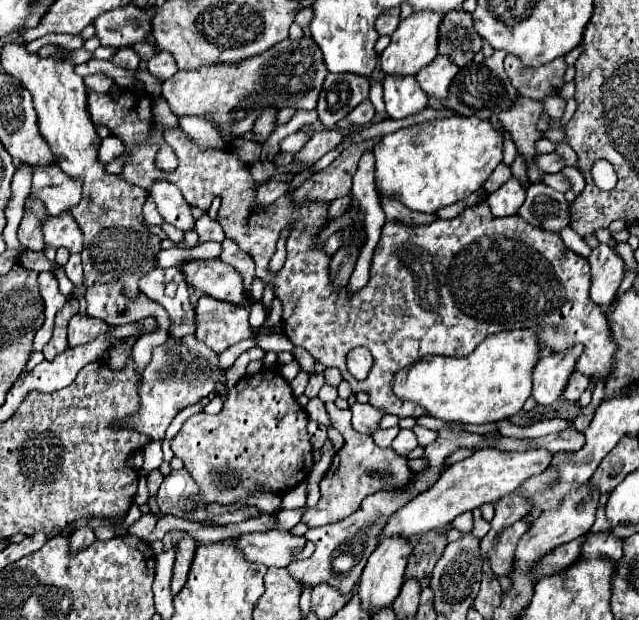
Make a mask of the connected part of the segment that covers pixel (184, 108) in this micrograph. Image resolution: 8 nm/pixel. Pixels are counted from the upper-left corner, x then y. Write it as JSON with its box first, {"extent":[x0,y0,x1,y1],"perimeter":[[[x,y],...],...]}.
{"extent":[163,36,327,136],"perimeter":[[[311,36],[285,40],[265,50],[265,54],[247,58],[235,66],[199,66],[197,70],[179,70],[163,82],[163,98],[177,116],[199,116],[211,120],[219,130],[231,136],[243,136],[253,128],[261,110],[269,106],[313,110],[323,88],[327,70],[319,46]]]}

